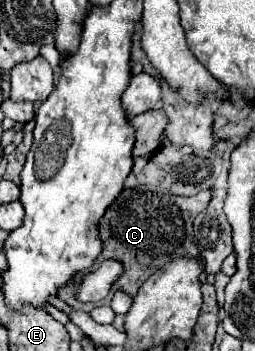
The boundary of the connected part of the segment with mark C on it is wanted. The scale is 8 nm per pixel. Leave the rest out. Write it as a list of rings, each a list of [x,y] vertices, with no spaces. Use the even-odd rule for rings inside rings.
[[[157,186],[123,188],[121,194],[113,200],[113,204],[105,210],[103,218],[99,220],[99,236],[103,242],[103,250],[97,256],[97,260],[117,258],[125,264],[125,276],[121,276],[121,280],[111,288],[109,300],[117,290],[135,296],[139,286],[151,274],[155,274],[159,268],[163,268],[167,262],[179,256],[183,258],[199,256],[199,250],[191,238],[191,222],[201,210],[205,210],[205,204],[209,204],[209,200],[211,200],[209,190],[185,198],[165,192],[163,188]]]

